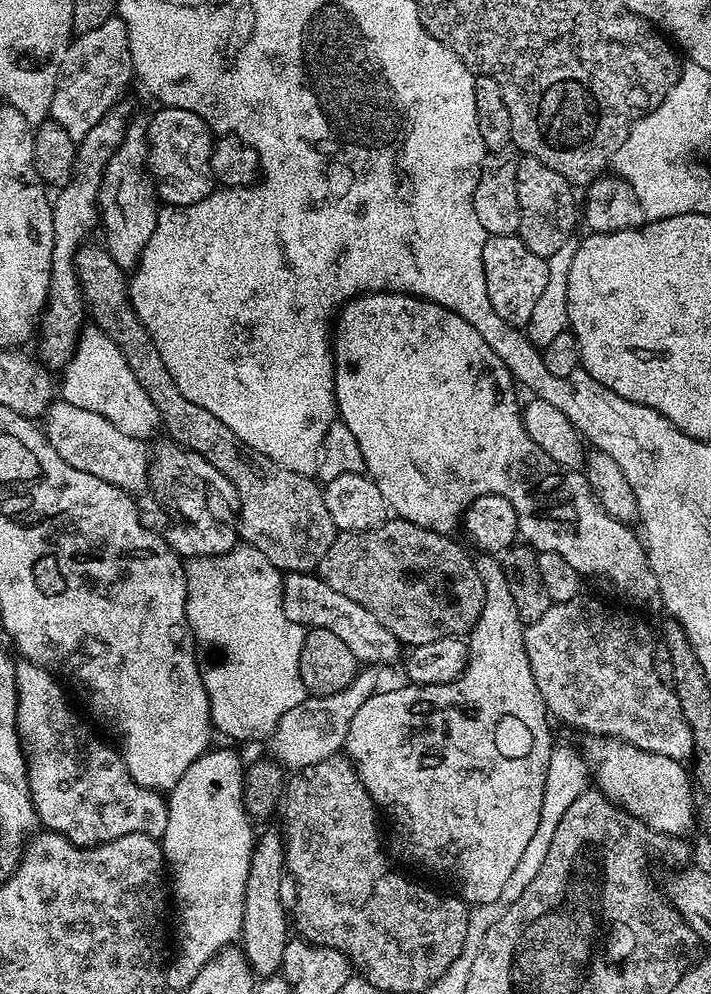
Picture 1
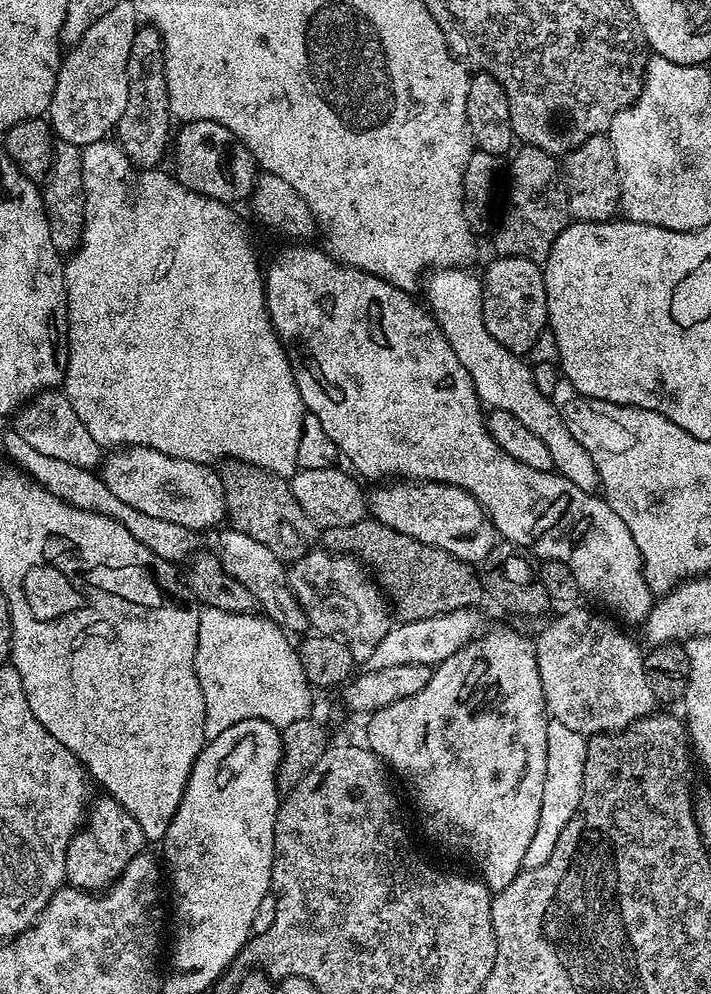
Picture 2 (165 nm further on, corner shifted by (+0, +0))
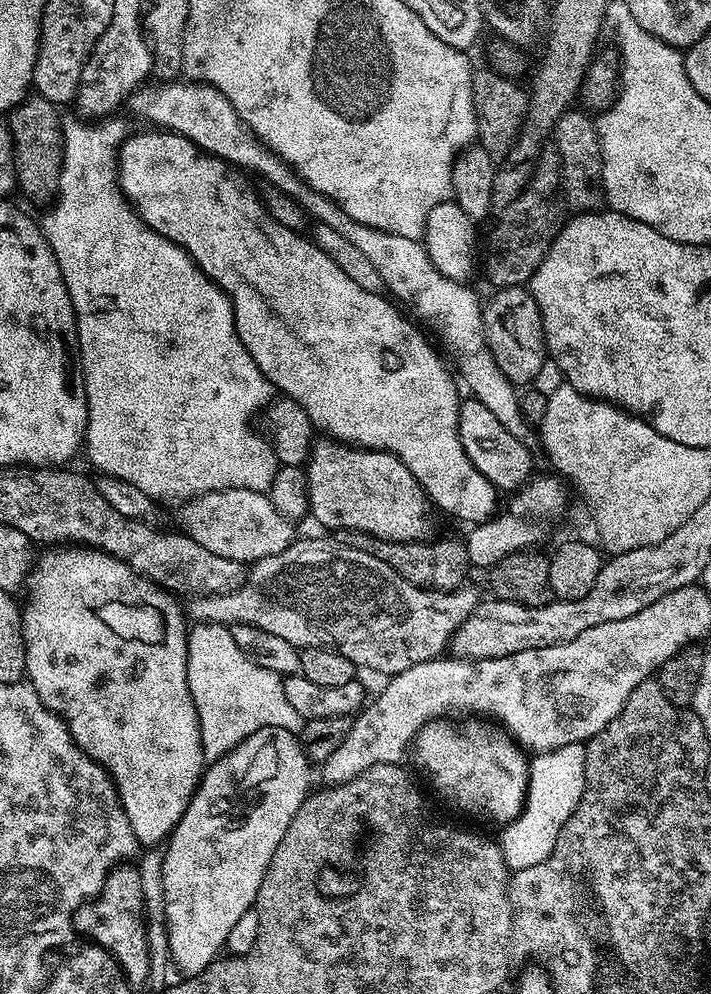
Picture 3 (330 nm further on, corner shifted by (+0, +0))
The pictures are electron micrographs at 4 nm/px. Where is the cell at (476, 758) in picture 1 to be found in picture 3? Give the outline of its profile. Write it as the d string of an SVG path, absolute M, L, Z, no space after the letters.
M444 718L421 729L414 741L416 764L432 783L433 790L454 807L480 820L497 820L500 826L511 825L513 818L523 810L528 793L529 757L525 749L499 727L476 718L469 720L472 721L464 732L447 724L449 721Z

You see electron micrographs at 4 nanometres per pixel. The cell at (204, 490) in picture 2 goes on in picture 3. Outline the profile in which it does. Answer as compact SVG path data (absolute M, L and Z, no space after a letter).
M231 488L221 492L207 492L179 505L183 535L198 542L218 558L237 560L251 566L257 560L282 554L294 542L293 521L274 507L268 494L254 490Z

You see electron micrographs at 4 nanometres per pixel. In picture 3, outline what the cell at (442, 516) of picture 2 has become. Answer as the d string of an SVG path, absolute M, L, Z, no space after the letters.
M331 438L320 439L311 445L306 463L307 511L311 518L313 516L324 528L363 532L395 544L411 544L417 540L429 539L433 535L434 505L428 499L428 493L414 478L414 474L406 470L406 466L397 456L392 456L389 452L373 452L370 448L342 444Z

